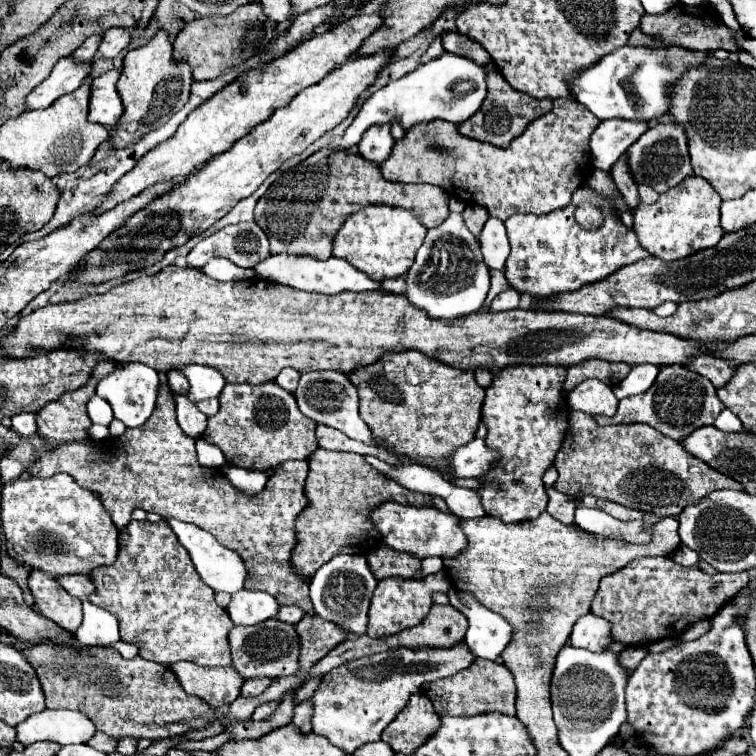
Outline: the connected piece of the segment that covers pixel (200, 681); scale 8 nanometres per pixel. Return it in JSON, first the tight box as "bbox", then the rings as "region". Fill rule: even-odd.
{"bbox":[171,661,243,707],"region":[[[179,661],[171,665],[179,677],[183,689],[211,707],[223,707],[239,697],[243,679],[233,667],[197,667],[189,661]]]}

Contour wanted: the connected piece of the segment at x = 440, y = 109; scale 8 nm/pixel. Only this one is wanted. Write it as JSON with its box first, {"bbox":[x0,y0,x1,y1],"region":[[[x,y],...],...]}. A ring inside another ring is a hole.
{"bbox":[339,53,487,149],"region":[[[443,53],[441,57],[431,59],[425,65],[419,65],[415,71],[407,73],[405,77],[391,81],[383,89],[375,91],[361,105],[357,117],[345,131],[339,149],[355,147],[361,141],[363,133],[371,125],[399,121],[403,125],[403,129],[409,129],[417,123],[425,123],[425,121],[433,121],[433,119],[443,119],[443,121],[451,121],[451,123],[459,125],[465,119],[469,119],[481,107],[483,99],[487,97],[485,77],[487,77],[485,67],[479,67],[475,61],[471,61],[463,55]]]}

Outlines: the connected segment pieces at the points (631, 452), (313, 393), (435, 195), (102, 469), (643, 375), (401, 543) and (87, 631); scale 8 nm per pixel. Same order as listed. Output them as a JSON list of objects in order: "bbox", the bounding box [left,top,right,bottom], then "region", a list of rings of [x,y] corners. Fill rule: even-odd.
[{"bbox":[553,411,743,517],"region":[[[573,411],[567,437],[555,457],[559,479],[553,489],[573,499],[595,495],[619,505],[655,513],[657,517],[677,517],[687,505],[701,501],[717,489],[743,489],[735,479],[711,469],[701,459],[689,455],[679,441],[665,437],[649,425],[607,425],[601,427],[591,415]]]},{"bbox":[295,371,375,445],"region":[[[339,371],[305,373],[301,377],[301,381],[299,381],[299,389],[295,391],[295,399],[297,399],[297,405],[299,405],[301,413],[305,417],[313,419],[315,423],[323,423],[327,427],[339,429],[341,433],[345,433],[351,439],[363,441],[367,445],[375,445],[371,429],[359,417],[359,395],[357,395],[357,389],[355,389],[355,385],[351,383],[351,379],[345,373],[339,373]]]},{"bbox":[255,149,447,259],"region":[[[321,149],[285,171],[257,201],[255,221],[265,231],[271,243],[271,253],[315,255],[329,259],[333,239],[339,227],[363,205],[395,205],[413,211],[427,229],[437,227],[447,219],[447,193],[435,185],[407,185],[383,179],[379,165],[363,159],[359,153]]]},{"bbox":[29,385,313,615],"region":[[[168,385],[159,386],[153,415],[145,421],[145,425],[137,429],[125,429],[120,437],[109,437],[105,441],[79,441],[79,443],[61,443],[53,447],[53,451],[47,447],[47,443],[35,433],[31,435],[29,443],[33,445],[33,457],[35,463],[29,467],[29,473],[33,477],[51,477],[55,473],[67,473],[71,475],[83,489],[95,491],[101,495],[101,501],[105,509],[109,509],[111,519],[115,527],[121,531],[127,527],[129,517],[133,509],[153,511],[165,519],[173,517],[179,521],[195,523],[197,527],[209,531],[221,545],[237,551],[241,559],[247,563],[249,577],[247,577],[247,589],[253,591],[267,591],[269,595],[275,595],[279,605],[297,605],[305,611],[305,615],[313,615],[311,599],[309,599],[309,587],[305,587],[305,581],[295,575],[291,569],[291,551],[295,547],[295,519],[305,509],[307,497],[303,493],[305,479],[307,479],[307,461],[285,461],[283,471],[269,477],[265,489],[259,495],[245,495],[237,487],[229,483],[223,471],[217,473],[217,469],[201,467],[197,463],[195,453],[195,439],[185,435],[177,423],[175,417],[175,403],[173,393]]]},{"bbox":[613,365,659,399],"region":[[[635,365],[631,369],[631,373],[619,385],[613,387],[613,393],[617,395],[617,399],[645,393],[653,385],[657,373],[659,373],[659,369],[655,365]]]},{"bbox":[371,501,467,559],"region":[[[387,501],[371,511],[373,525],[381,531],[383,543],[399,553],[411,553],[417,559],[427,557],[453,557],[467,547],[467,537],[459,527],[459,517],[443,513],[437,507],[415,507]]]},{"bbox":[75,601,119,645],"region":[[[83,601],[83,623],[75,631],[81,645],[113,645],[119,641],[119,627],[115,615],[89,601]]]}]

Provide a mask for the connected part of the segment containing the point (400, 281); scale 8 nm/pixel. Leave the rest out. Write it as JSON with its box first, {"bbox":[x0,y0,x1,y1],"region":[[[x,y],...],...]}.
{"bbox":[381,275,405,293],"region":[[[405,275],[383,281],[383,287],[381,289],[383,291],[389,291],[389,293],[403,293],[403,287],[405,287]]]}

